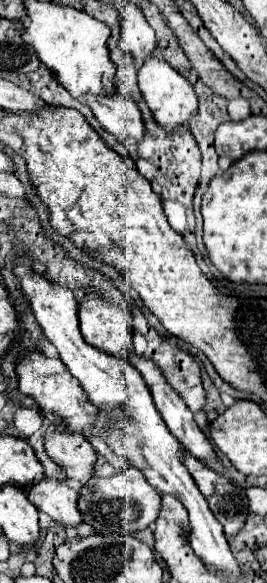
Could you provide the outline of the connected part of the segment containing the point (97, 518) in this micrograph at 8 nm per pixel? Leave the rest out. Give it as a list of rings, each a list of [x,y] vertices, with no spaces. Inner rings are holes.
[[[128,466],[112,478],[94,476],[88,486],[80,490],[78,506],[86,524],[90,524],[98,534],[132,534],[146,530],[160,512],[160,494],[144,480],[144,474]]]

